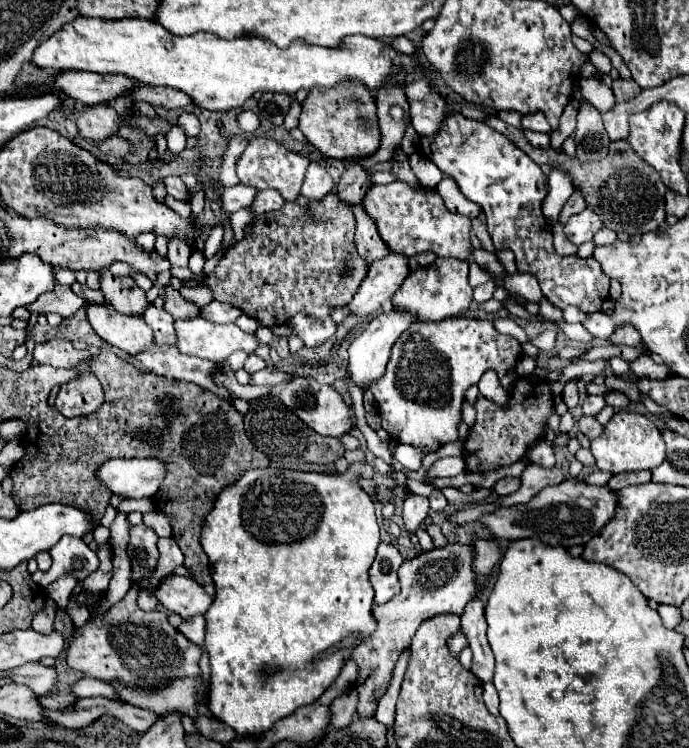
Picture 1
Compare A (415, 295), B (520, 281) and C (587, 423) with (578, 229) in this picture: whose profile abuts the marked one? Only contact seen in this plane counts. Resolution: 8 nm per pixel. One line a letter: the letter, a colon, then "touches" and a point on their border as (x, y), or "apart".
A: apart
B: apart
C: apart

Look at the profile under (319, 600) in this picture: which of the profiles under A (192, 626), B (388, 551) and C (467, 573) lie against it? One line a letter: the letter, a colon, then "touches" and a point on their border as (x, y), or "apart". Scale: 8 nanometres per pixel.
A: touches (204, 630)
B: touches (369, 575)
C: touches (375, 624)

